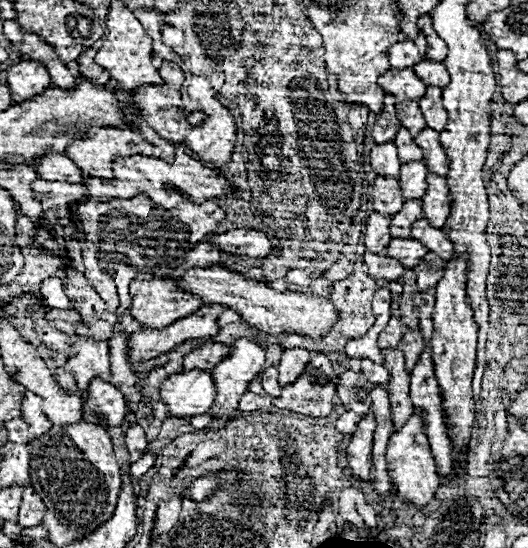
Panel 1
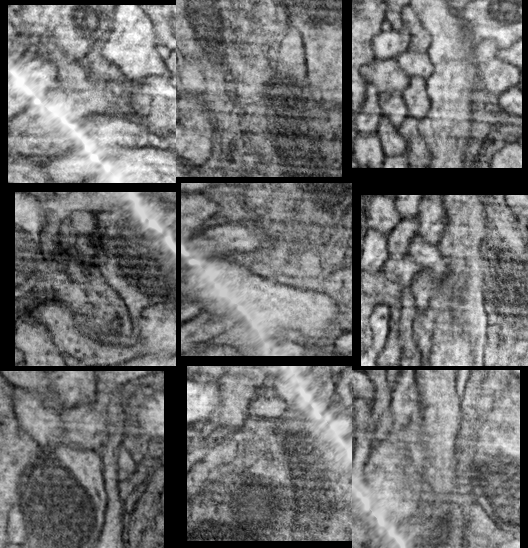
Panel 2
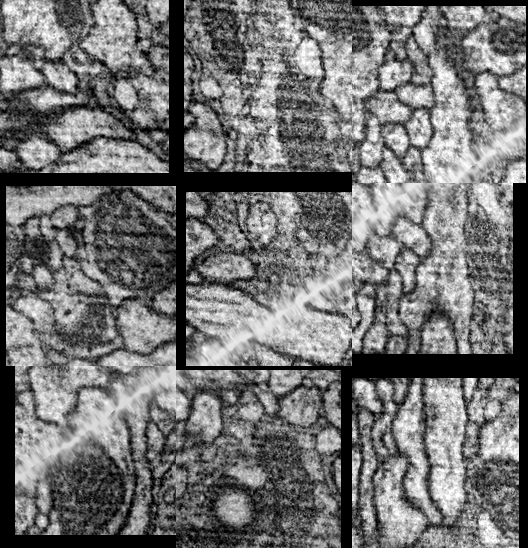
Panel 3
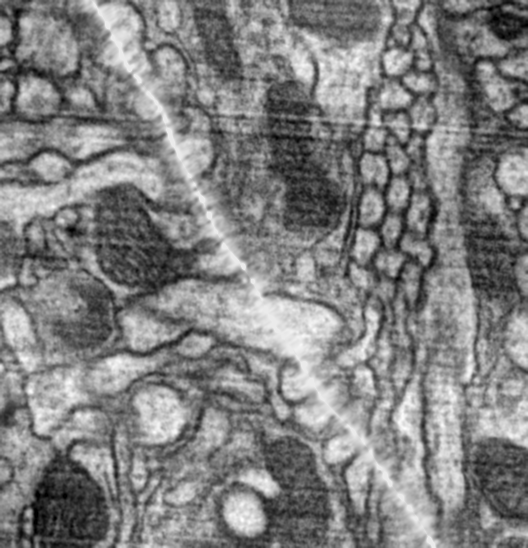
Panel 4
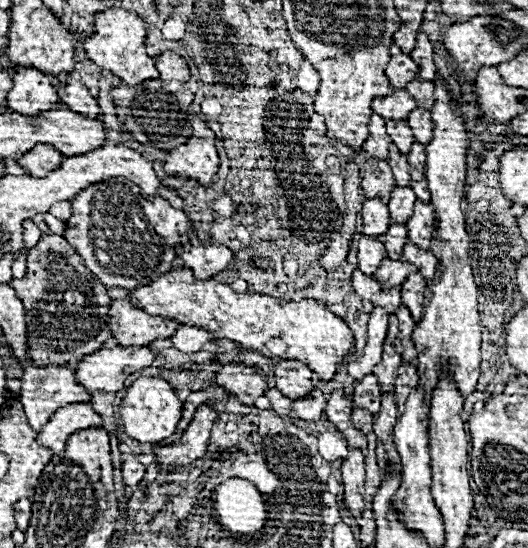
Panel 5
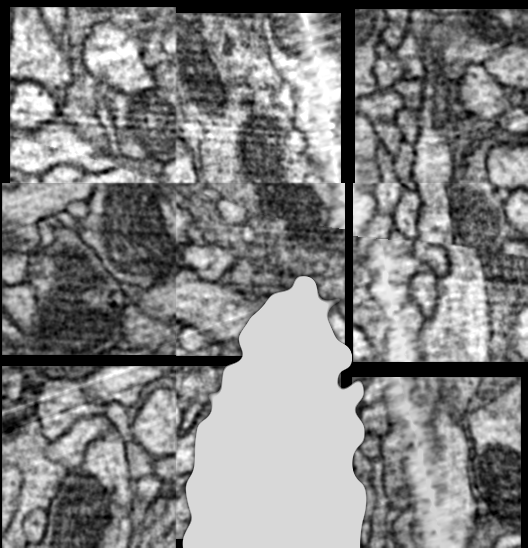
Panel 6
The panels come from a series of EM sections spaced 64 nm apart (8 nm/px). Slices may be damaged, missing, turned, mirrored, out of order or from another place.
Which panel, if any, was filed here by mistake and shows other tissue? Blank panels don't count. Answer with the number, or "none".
none

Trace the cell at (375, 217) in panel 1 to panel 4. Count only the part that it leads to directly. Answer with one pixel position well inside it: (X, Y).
(368, 242)

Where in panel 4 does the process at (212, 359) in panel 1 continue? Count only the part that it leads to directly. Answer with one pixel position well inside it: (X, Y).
(230, 380)

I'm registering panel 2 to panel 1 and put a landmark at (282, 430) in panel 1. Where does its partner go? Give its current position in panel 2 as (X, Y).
(292, 435)

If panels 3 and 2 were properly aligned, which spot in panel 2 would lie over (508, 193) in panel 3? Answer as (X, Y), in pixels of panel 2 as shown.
(522, 216)

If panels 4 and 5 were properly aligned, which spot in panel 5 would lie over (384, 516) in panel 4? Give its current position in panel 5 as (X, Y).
(379, 510)

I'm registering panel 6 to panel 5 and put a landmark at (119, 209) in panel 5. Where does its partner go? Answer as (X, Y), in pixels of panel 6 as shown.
(135, 209)

